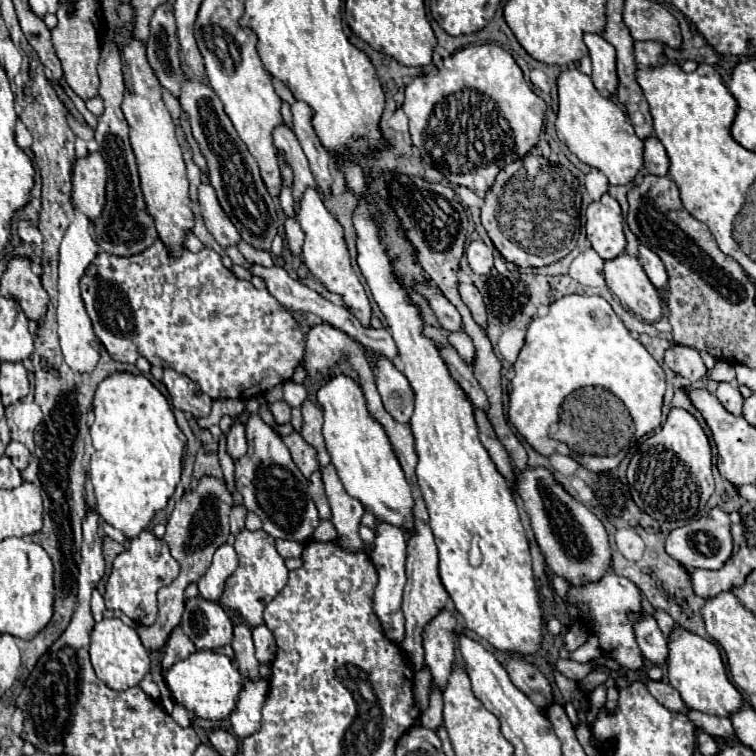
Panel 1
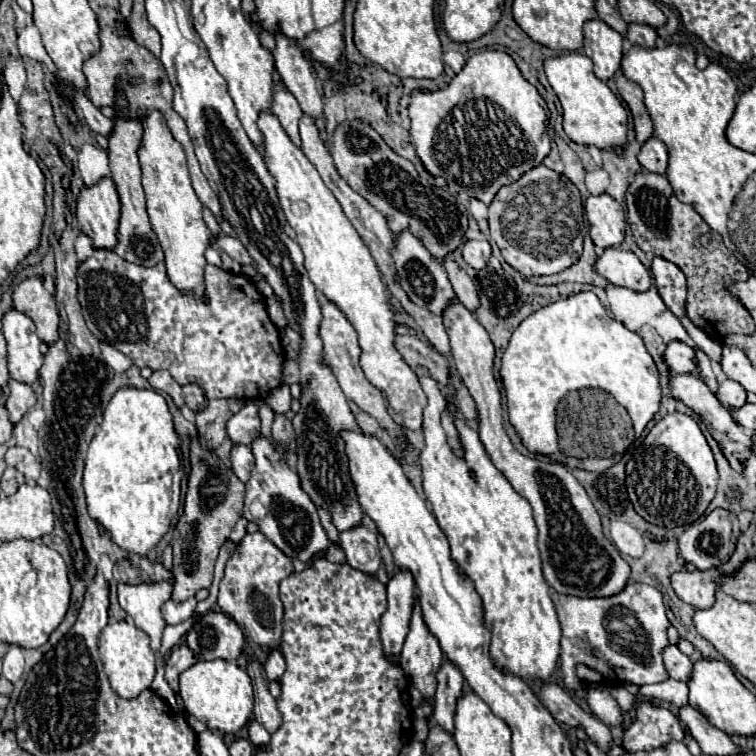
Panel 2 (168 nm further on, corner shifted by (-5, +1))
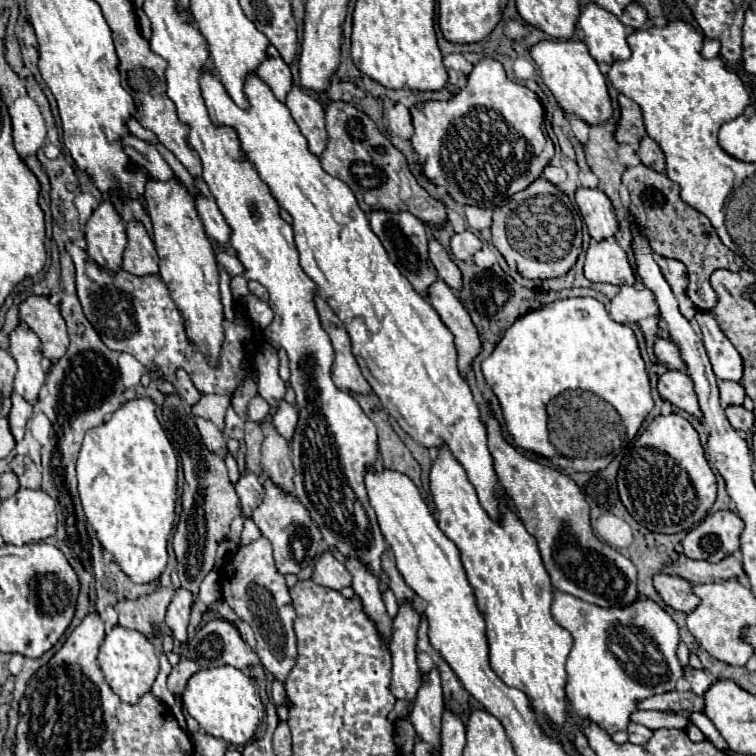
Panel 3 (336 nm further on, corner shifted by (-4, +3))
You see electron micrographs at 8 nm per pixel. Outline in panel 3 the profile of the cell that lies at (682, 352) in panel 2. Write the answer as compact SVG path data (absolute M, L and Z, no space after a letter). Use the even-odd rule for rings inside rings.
M656 338L654 344L654 352L658 358L658 364L662 364L666 370L686 370L686 364L680 356L680 348L668 340L668 338Z

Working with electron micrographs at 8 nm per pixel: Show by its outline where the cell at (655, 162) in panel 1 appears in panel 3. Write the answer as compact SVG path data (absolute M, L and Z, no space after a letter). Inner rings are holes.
M644 136L642 142L640 142L638 158L640 158L640 162L642 162L644 166L648 166L648 168L652 168L652 170L656 170L656 172L664 172L664 168L666 168L664 152L662 152L660 146L658 146L652 138L648 138L648 136Z

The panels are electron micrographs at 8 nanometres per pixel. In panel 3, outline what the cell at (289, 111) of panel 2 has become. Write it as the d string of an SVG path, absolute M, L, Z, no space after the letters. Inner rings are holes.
M266 58L258 68L258 76L280 102L286 102L286 94L292 88L292 76L282 58Z

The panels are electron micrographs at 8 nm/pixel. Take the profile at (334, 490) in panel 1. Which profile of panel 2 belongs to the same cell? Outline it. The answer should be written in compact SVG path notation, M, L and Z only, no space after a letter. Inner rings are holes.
M357 526L347 532L341 532L341 548L351 568L377 576L377 570L381 566L377 536L371 534L365 526Z

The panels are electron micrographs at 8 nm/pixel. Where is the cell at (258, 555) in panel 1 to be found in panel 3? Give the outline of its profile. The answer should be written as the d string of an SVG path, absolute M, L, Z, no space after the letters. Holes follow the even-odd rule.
M260 536L258 540L240 546L230 562L230 570L224 570L222 580L222 598L238 614L240 620L248 622L256 636L256 654L262 660L262 666L274 674L278 680L286 680L288 672L294 666L296 658L296 638L292 622L296 618L292 598L284 576L278 572L272 556L270 540Z

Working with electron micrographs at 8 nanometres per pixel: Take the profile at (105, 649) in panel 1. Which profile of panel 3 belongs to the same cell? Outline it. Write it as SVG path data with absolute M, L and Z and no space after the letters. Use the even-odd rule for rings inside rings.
M114 626L106 634L98 652L98 660L112 692L118 694L128 704L136 704L138 698L152 688L158 674L158 656L150 640L144 634L136 630L128 630L124 626Z

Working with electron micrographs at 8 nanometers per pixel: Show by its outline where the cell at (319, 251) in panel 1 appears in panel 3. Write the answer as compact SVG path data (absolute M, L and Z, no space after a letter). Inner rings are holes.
M202 74L200 86L210 118L216 124L234 126L238 130L242 148L254 162L260 178L270 186L270 192L278 200L278 204L292 216L300 266L318 284L318 294L344 322L352 338L352 354L356 356L364 378L372 386L374 394L380 398L386 412L400 424L404 432L408 432L422 446L438 448L442 442L446 442L456 460L464 466L468 480L476 488L482 508L488 510L490 518L498 520L498 502L494 496L498 488L498 478L492 466L492 456L486 446L486 430L480 420L480 408L472 396L472 390L458 372L458 352L450 330L438 318L436 310L418 292L414 292L406 278L402 278L400 270L388 258L382 242L372 232L368 216L360 210L354 194L350 194L350 188L344 182L338 182L338 178L330 178L330 174L322 170L320 160L310 154L306 138L300 134L296 122L290 116L290 110L286 110L286 106L274 98L270 88L256 74L250 74L244 84L244 92L250 102L248 112L240 110L228 98L224 86L214 74Z

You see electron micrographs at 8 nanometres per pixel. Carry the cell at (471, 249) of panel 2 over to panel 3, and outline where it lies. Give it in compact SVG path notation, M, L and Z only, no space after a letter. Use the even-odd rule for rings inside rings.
M462 232L462 234L454 234L452 240L450 240L450 246L452 246L452 254L458 258L458 260L472 260L472 256L484 246L480 242L478 236L474 236L472 232Z

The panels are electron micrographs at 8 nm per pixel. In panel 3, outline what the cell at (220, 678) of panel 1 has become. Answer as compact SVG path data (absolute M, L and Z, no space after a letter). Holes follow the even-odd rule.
M234 666L204 668L192 674L182 692L182 702L188 714L206 734L224 738L230 746L244 746L254 736L260 720L264 718L264 704L260 700L258 688L242 670Z

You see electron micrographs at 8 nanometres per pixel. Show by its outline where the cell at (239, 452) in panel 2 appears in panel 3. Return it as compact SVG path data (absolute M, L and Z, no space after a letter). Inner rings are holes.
M244 470L236 482L236 492L242 502L242 516L250 518L250 510L262 502L262 478L250 470Z

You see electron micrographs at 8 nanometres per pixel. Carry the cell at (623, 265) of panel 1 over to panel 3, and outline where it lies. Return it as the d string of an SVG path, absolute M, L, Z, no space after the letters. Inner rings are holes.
M614 238L590 242L584 262L584 274L590 282L610 282L620 286L636 282L636 274L628 262L628 254Z

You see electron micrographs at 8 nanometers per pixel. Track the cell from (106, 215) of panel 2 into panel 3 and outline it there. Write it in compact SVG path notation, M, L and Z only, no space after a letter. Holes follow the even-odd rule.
M102 200L86 222L86 252L94 262L108 270L118 270L126 248L126 230L120 214L110 200Z

